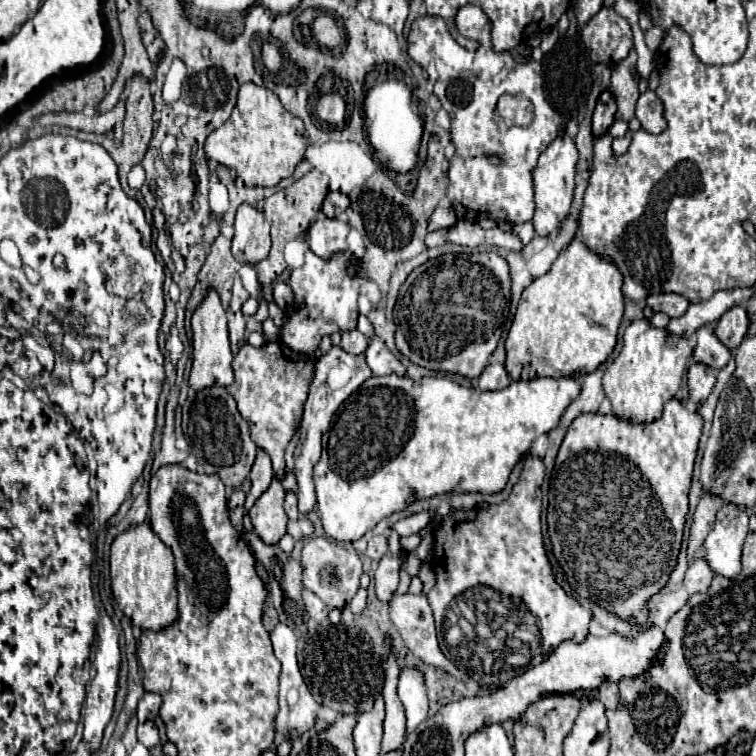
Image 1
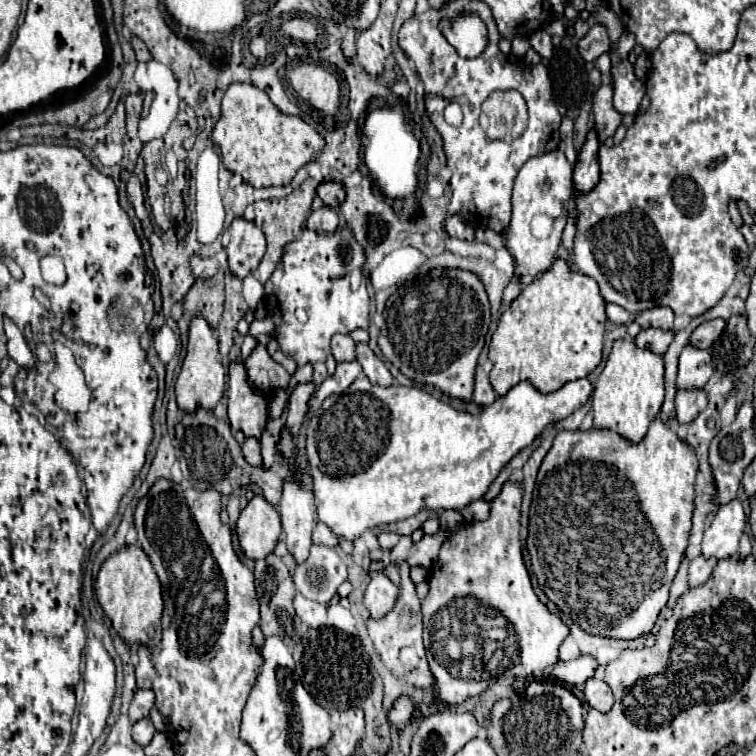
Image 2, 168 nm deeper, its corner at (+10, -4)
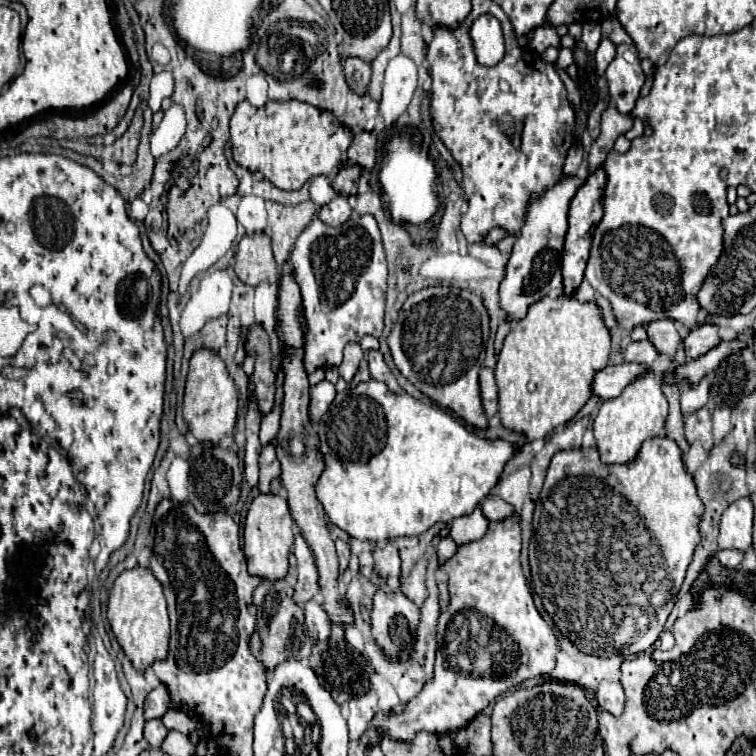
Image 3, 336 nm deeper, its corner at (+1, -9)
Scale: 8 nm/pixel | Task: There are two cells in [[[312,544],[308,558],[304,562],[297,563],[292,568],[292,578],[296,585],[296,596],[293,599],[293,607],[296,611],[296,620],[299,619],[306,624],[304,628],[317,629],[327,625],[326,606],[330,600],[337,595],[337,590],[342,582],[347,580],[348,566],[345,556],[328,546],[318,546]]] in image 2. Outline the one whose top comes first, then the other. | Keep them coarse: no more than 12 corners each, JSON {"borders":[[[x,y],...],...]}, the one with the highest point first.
{"borders":[[[313,543],[292,568],[297,593],[326,607],[347,580],[342,553]],[[300,593],[293,599],[296,620],[304,628],[327,625],[326,607]]]}

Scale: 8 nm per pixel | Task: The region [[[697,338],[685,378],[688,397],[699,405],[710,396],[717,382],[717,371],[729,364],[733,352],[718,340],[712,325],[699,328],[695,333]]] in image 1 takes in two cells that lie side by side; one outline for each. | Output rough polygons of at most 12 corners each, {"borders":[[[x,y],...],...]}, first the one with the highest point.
{"borders":[[[713,326],[695,333],[690,361],[721,370],[733,357]],[[690,361],[688,397],[705,402],[717,382],[717,370]]]}

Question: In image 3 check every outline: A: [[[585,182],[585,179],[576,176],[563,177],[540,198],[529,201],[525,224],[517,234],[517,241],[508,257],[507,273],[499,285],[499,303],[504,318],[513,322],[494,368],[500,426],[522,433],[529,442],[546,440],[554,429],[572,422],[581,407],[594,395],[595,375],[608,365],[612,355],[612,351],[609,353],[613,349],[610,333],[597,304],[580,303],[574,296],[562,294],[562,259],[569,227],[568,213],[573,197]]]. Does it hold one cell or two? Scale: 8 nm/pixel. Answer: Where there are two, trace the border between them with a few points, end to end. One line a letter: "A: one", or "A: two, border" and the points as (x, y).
A: two, border (562, 294), (557, 297), (541, 298), (526, 311), (522, 318), (513, 323)

